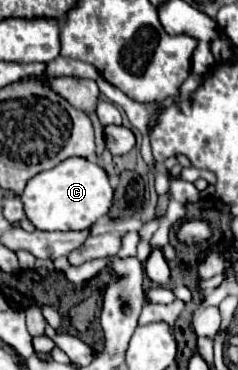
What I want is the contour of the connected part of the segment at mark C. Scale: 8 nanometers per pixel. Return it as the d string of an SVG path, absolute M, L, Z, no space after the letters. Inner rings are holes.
M69 158L51 170L39 172L25 186L21 200L25 204L25 214L39 230L81 230L93 226L101 216L105 216L113 202L113 188L109 184L107 172L87 158Z

